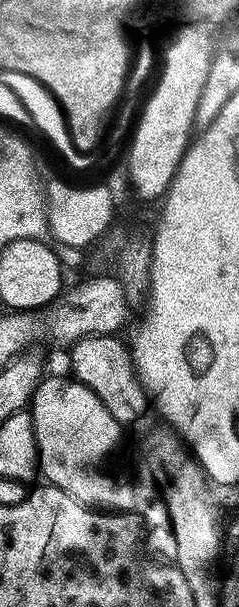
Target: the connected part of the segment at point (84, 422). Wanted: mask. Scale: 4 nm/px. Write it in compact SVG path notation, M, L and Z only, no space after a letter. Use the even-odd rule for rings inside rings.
M46 375L33 392L31 399L31 415L35 426L37 439L37 462L40 475L50 484L71 494L81 504L88 504L98 510L113 510L121 500L121 488L113 476L105 473L105 459L113 452L123 432L122 425L109 413L107 406L103 406L101 399L87 387L72 378L64 380L61 376Z

